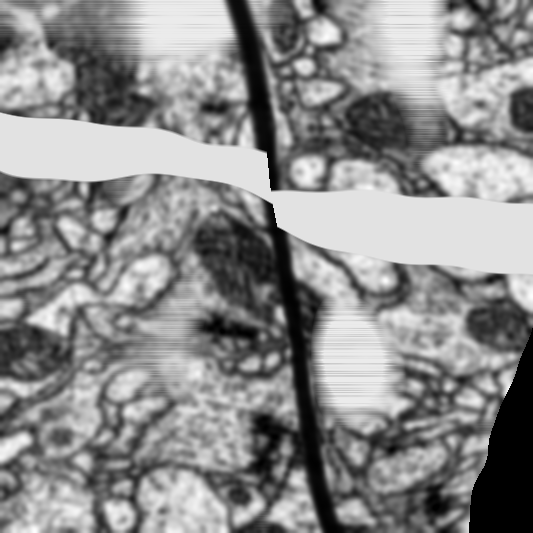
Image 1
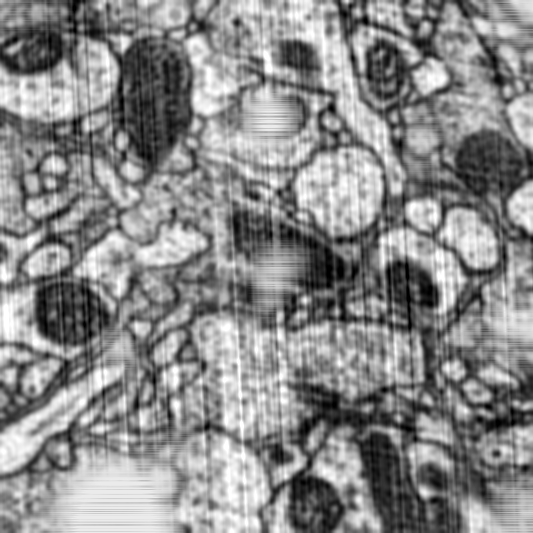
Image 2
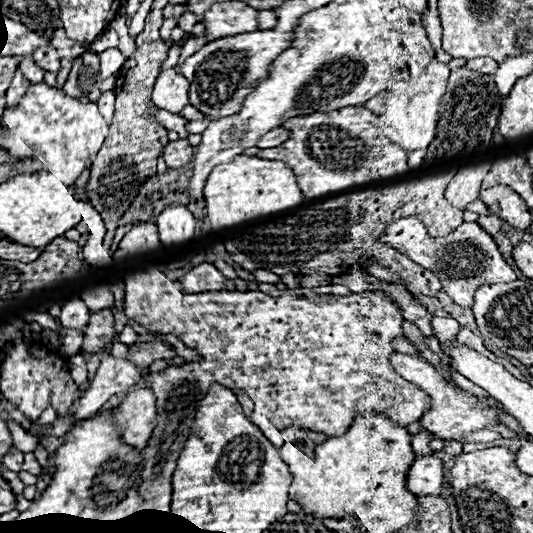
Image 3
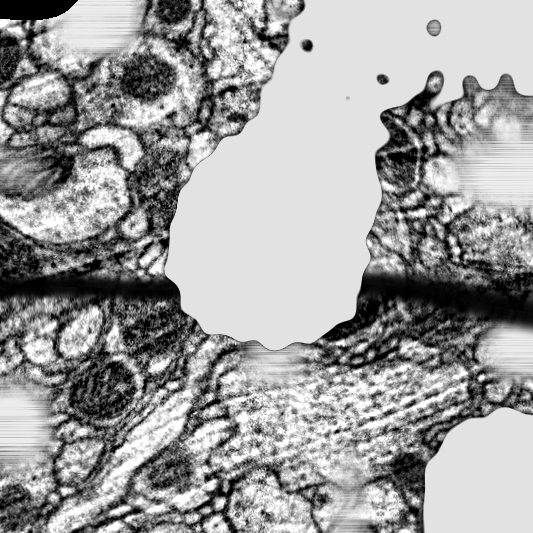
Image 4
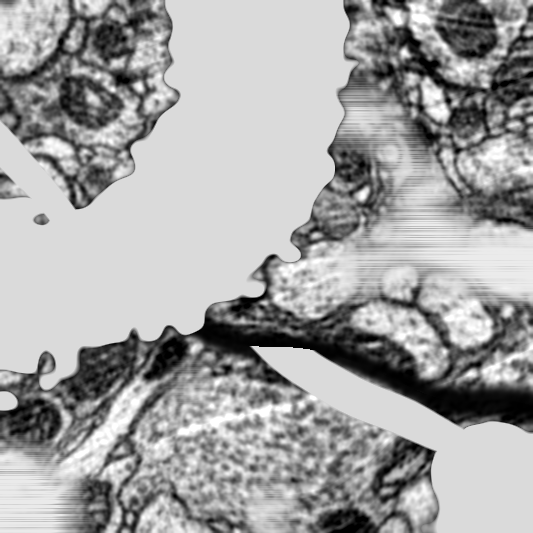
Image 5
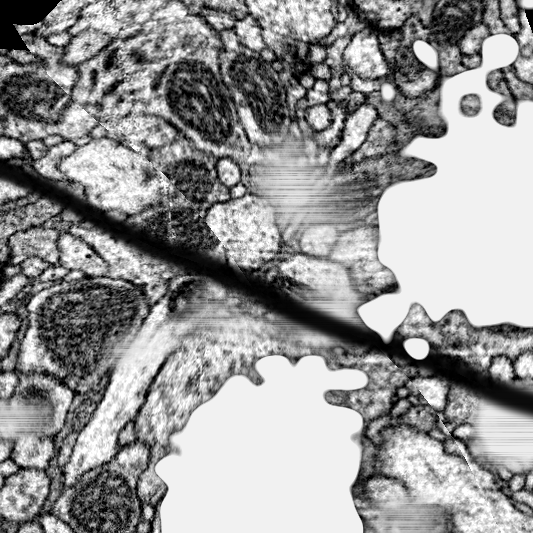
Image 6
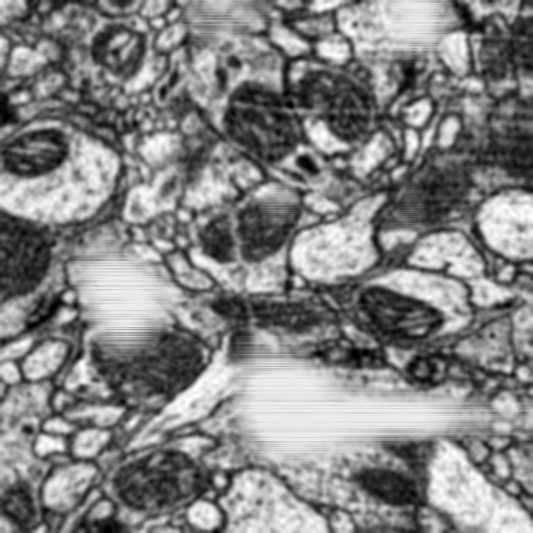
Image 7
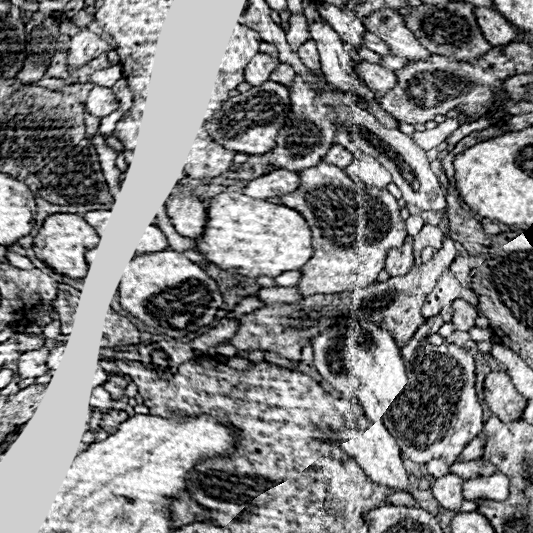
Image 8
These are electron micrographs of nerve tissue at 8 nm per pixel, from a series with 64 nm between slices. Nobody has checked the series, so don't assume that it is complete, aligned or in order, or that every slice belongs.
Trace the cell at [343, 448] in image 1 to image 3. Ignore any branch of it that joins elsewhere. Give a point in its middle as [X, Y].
[100, 329]

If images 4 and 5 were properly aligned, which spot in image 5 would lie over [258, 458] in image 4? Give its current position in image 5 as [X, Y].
[164, 489]

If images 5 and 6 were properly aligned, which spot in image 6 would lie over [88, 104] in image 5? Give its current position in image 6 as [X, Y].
[33, 98]

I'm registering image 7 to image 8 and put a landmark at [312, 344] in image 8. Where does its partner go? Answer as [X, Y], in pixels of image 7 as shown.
[282, 333]

